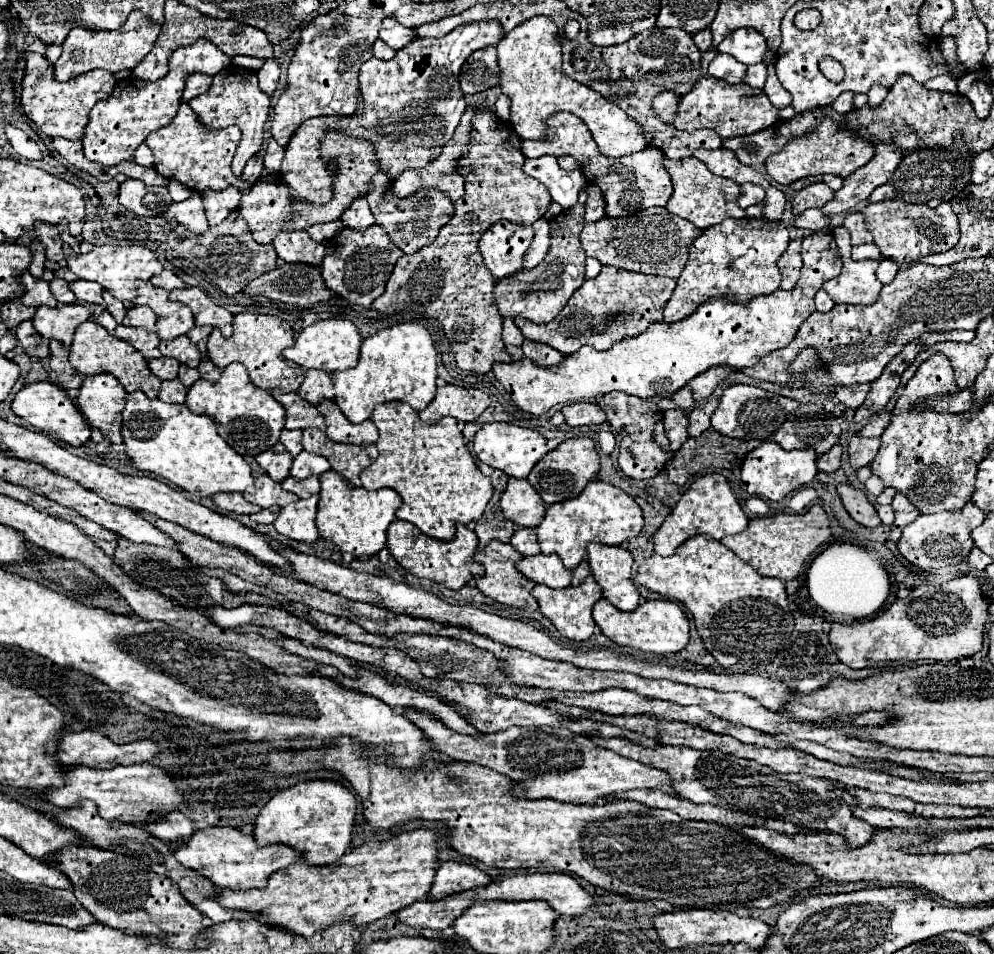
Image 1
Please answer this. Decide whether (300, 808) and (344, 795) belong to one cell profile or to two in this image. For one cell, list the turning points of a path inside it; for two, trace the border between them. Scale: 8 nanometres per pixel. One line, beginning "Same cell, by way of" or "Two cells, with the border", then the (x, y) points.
Same cell, by way of (312, 793)

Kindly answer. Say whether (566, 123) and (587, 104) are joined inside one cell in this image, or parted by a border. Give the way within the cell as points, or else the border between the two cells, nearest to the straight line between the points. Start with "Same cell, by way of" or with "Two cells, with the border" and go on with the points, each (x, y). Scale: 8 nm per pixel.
Two cells, with the border (544, 140), (547, 137), (547, 121), (550, 119), (550, 116), (561, 111), (575, 114), (580, 120), (583, 120), (593, 137)

